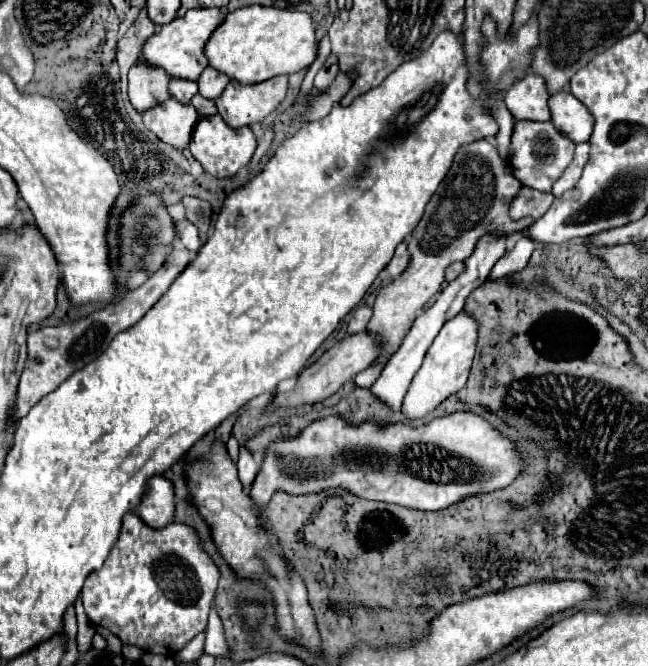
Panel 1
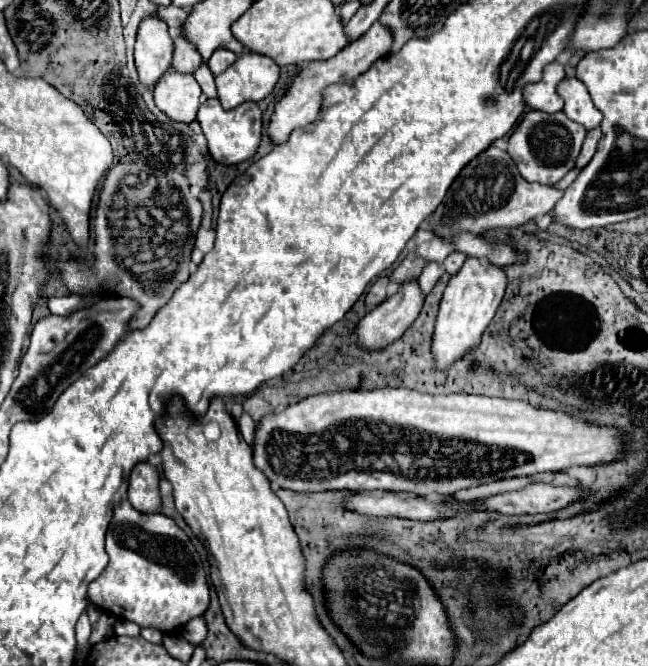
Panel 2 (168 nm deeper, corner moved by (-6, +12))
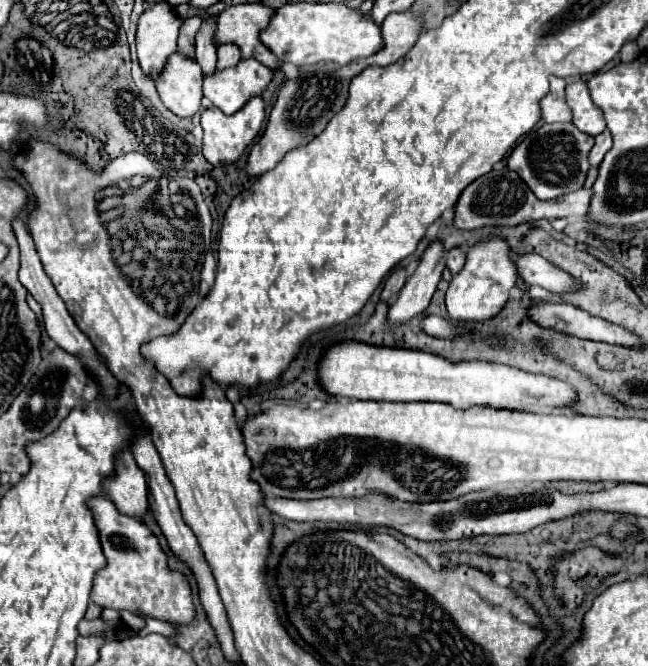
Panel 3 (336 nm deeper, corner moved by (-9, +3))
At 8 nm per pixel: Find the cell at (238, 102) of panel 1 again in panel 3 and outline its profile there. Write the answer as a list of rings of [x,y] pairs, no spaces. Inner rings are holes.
[[[241,59],[235,67],[223,71],[215,69],[211,75],[205,75],[203,93],[215,107],[231,115],[239,111],[251,97],[261,95],[271,77],[273,71],[259,61]]]

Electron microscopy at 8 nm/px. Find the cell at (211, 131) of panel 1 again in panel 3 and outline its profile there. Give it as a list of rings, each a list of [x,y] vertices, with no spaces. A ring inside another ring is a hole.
[[[261,97],[249,99],[249,105],[245,105],[245,109],[241,109],[241,113],[233,113],[233,115],[225,115],[217,107],[205,109],[203,115],[201,115],[201,125],[203,125],[203,155],[205,155],[205,159],[211,165],[215,165],[215,167],[235,163],[243,155],[245,147],[261,131],[263,119],[265,119],[265,107],[263,107],[263,99]]]

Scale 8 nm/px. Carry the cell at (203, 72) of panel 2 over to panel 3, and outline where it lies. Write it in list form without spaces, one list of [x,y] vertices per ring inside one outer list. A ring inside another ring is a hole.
[[[217,15],[203,17],[203,25],[197,31],[197,53],[195,59],[203,73],[213,73],[217,63],[217,41],[213,41],[213,25],[217,25]]]

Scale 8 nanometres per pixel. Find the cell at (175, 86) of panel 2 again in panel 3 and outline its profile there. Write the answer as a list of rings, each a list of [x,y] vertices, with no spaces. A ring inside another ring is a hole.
[[[173,53],[155,81],[161,101],[179,117],[193,117],[203,99],[203,73],[193,57]]]

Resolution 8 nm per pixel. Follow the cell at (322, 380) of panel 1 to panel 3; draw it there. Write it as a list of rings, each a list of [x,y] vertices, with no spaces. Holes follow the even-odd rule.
[[[433,241],[425,249],[425,253],[419,261],[419,267],[407,279],[407,283],[401,289],[395,303],[389,307],[389,321],[405,323],[417,315],[423,315],[437,289],[437,283],[441,281],[443,269],[445,269],[443,241]]]

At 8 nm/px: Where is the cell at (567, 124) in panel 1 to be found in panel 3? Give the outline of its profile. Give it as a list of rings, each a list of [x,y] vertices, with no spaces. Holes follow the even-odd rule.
[[[575,81],[567,85],[567,103],[573,111],[573,125],[579,131],[587,135],[599,135],[605,129],[603,113],[591,101],[589,87],[585,81]]]

